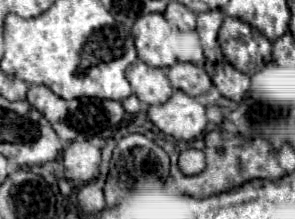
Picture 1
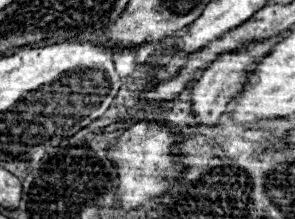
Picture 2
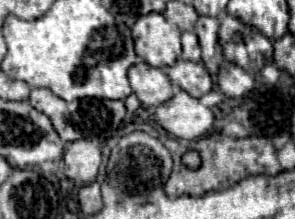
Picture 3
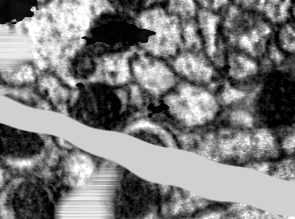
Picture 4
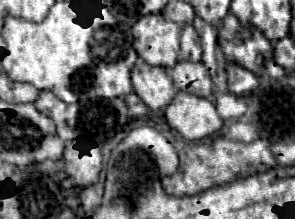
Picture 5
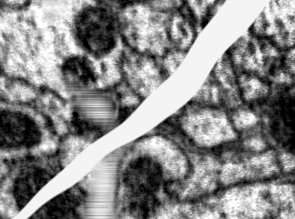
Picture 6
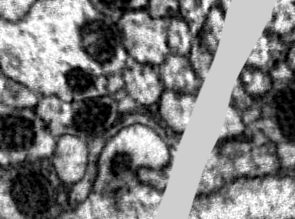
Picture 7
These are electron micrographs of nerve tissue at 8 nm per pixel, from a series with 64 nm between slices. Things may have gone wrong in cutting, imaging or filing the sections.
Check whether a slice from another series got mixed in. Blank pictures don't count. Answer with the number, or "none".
2

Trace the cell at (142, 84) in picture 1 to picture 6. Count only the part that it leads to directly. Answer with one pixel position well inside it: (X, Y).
(141, 73)

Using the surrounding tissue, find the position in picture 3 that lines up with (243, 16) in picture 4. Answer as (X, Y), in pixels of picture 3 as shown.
(240, 28)

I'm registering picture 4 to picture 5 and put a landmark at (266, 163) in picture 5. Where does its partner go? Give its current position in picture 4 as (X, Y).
(269, 151)

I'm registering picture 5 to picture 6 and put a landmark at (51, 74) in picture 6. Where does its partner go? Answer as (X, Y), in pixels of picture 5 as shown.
(56, 79)

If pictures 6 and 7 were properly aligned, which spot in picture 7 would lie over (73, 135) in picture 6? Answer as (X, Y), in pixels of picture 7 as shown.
(67, 137)

